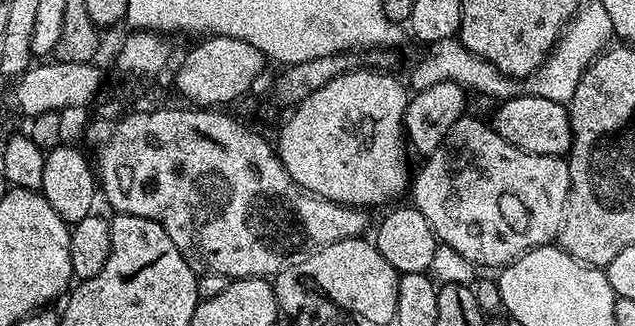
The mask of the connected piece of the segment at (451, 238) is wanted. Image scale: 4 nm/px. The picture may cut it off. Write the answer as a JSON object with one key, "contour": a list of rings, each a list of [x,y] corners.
{"contour":[[[466,113],[448,129],[448,133],[440,141],[439,147],[430,155],[425,156],[423,163],[426,164],[419,171],[417,168],[408,187],[409,198],[414,198],[411,199],[412,205],[420,213],[424,213],[428,225],[432,225],[434,234],[438,236],[439,244],[446,244],[452,249],[456,249],[461,256],[474,263],[475,268],[495,267],[495,269],[501,269],[506,264],[514,262],[525,251],[531,251],[533,247],[553,244],[557,240],[558,230],[561,229],[562,220],[566,217],[566,204],[570,201],[570,165],[565,158],[557,155],[537,155],[528,153],[524,149],[516,149],[508,141],[504,141],[504,137],[500,137],[500,133],[496,133],[487,120],[485,123],[484,120],[477,119],[471,113]]]}

